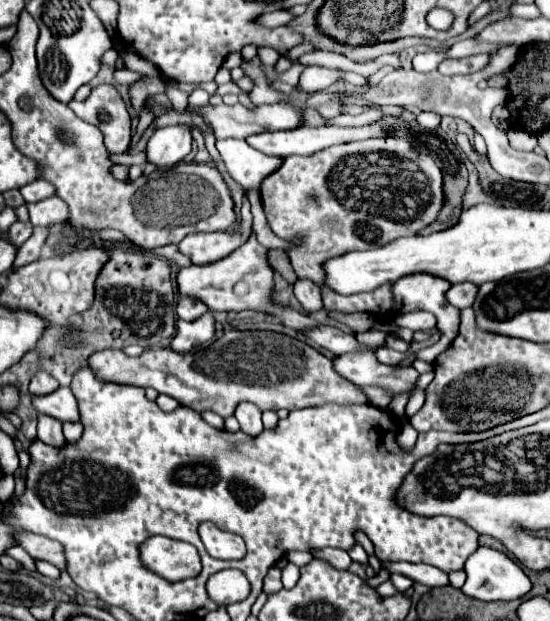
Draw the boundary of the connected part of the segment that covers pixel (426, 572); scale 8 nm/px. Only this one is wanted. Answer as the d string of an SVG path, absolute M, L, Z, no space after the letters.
M380 563L380 569L386 567L386 571L390 573L400 573L410 577L416 583L428 585L428 587L444 587L448 585L448 573L440 571L438 567L432 565L414 565L414 563Z

